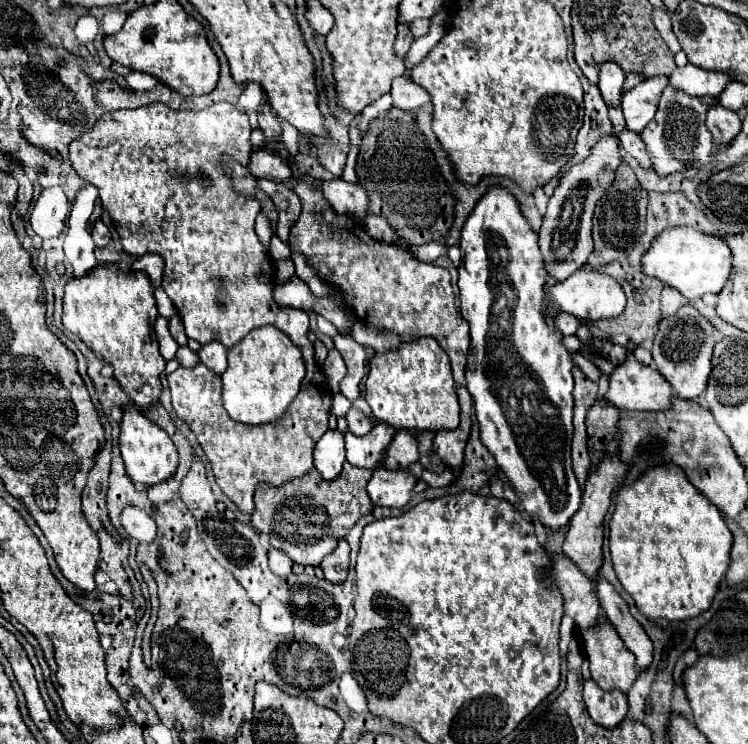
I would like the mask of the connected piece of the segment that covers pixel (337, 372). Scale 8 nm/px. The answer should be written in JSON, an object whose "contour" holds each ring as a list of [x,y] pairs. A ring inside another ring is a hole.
{"contour":[[[330,350],[322,368],[324,368],[324,374],[328,378],[330,388],[332,390],[338,390],[338,382],[346,376],[346,364],[344,364],[340,352],[338,350]]]}

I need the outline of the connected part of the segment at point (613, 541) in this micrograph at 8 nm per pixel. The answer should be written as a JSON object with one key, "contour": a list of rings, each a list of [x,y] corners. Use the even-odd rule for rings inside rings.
{"contour":[[[662,464],[662,466],[656,466],[656,468],[648,468],[648,472],[642,472],[630,486],[620,486],[618,492],[616,492],[616,508],[614,508],[614,514],[610,518],[610,552],[612,552],[612,562],[614,562],[614,570],[616,570],[616,576],[622,584],[622,588],[634,598],[638,610],[648,616],[650,620],[658,620],[658,618],[664,618],[664,620],[686,620],[686,618],[694,618],[698,614],[702,614],[704,610],[710,608],[712,604],[712,598],[718,590],[718,584],[720,580],[724,578],[728,566],[730,566],[730,548],[732,548],[732,532],[728,530],[720,510],[698,490],[694,488],[688,478],[684,476],[684,472],[680,468],[676,468],[676,464]]]}

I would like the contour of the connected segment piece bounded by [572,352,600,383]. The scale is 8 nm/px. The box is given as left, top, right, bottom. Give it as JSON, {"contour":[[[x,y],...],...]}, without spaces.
{"contour":[[[575,352],[572,354],[573,362],[584,372],[584,374],[592,381],[598,383],[599,381],[599,369],[580,353]]]}

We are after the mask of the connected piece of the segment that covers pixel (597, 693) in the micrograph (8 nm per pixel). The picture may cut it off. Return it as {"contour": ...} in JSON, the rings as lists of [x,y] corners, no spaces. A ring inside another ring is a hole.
{"contour":[[[594,680],[584,682],[584,702],[590,718],[602,728],[614,728],[626,718],[626,712],[628,712],[628,698],[624,696],[624,692],[604,692],[602,688],[596,688]]]}

